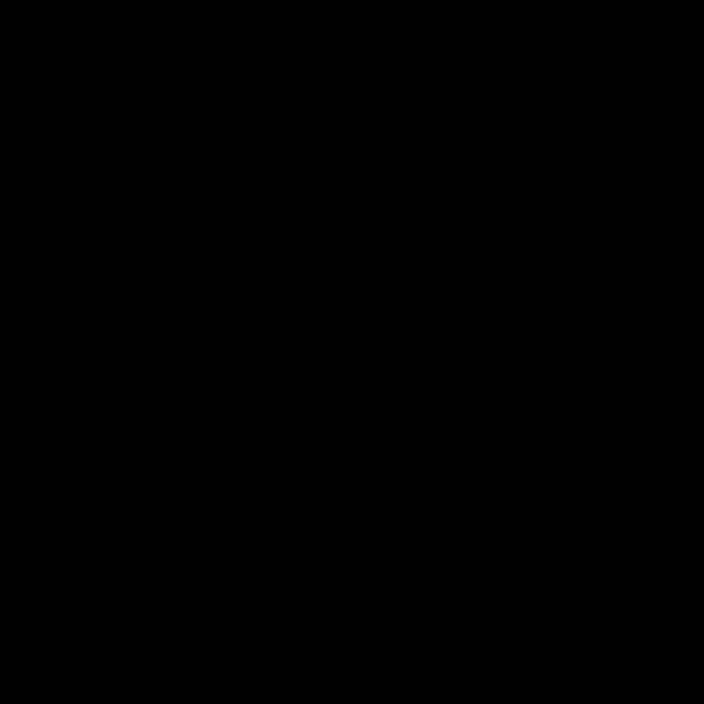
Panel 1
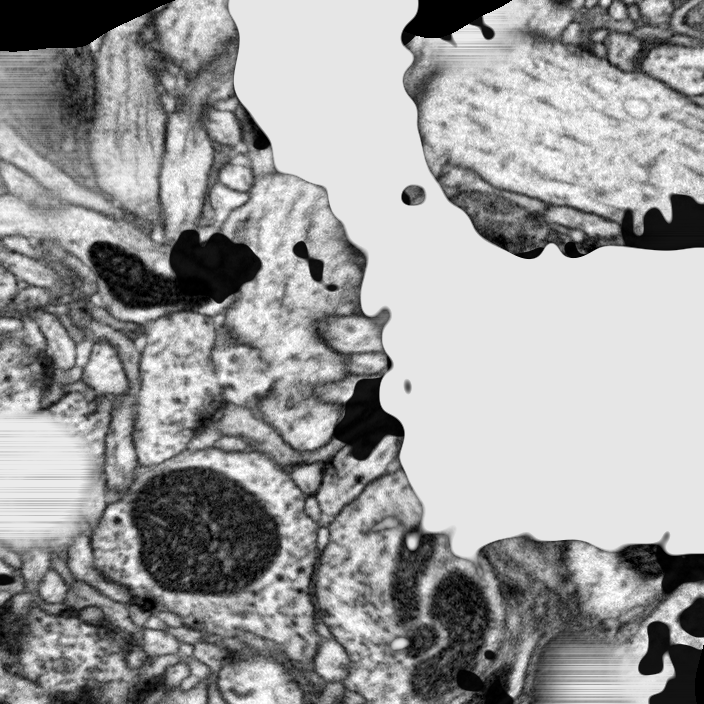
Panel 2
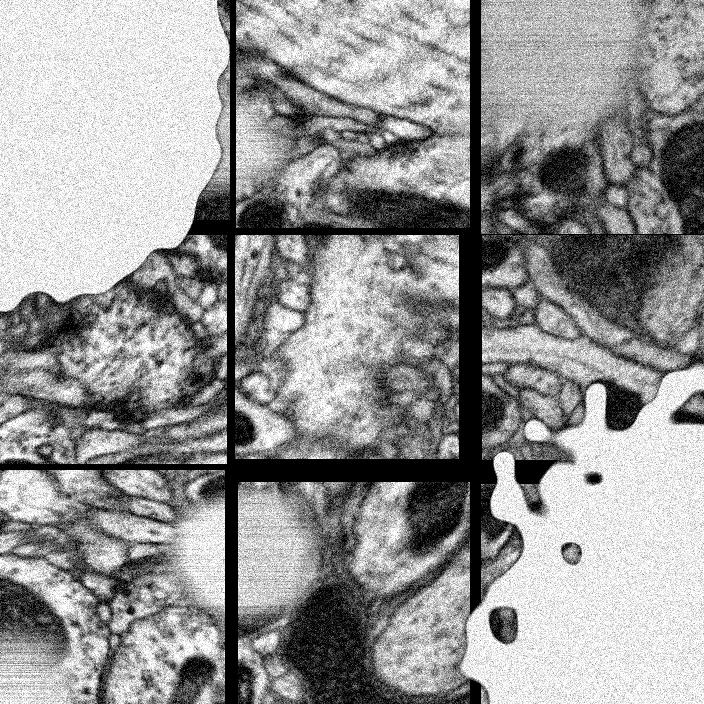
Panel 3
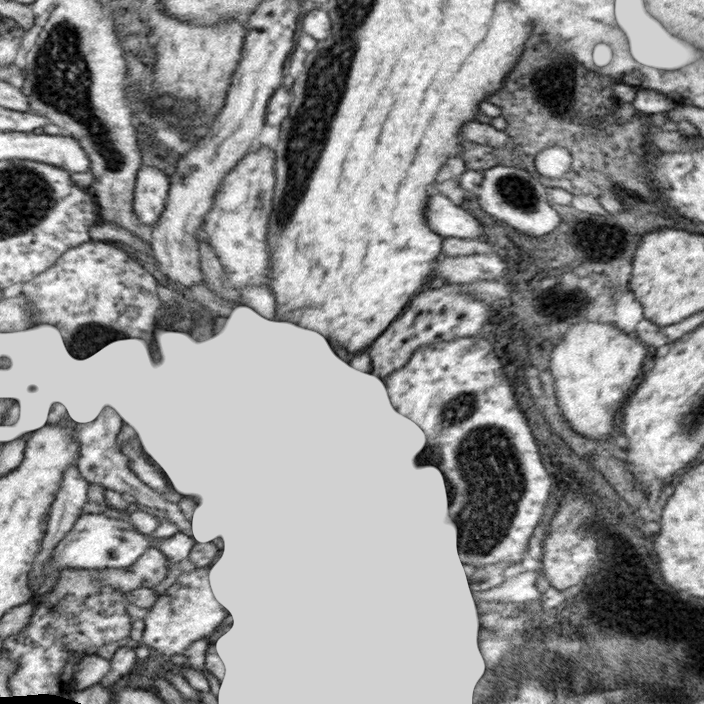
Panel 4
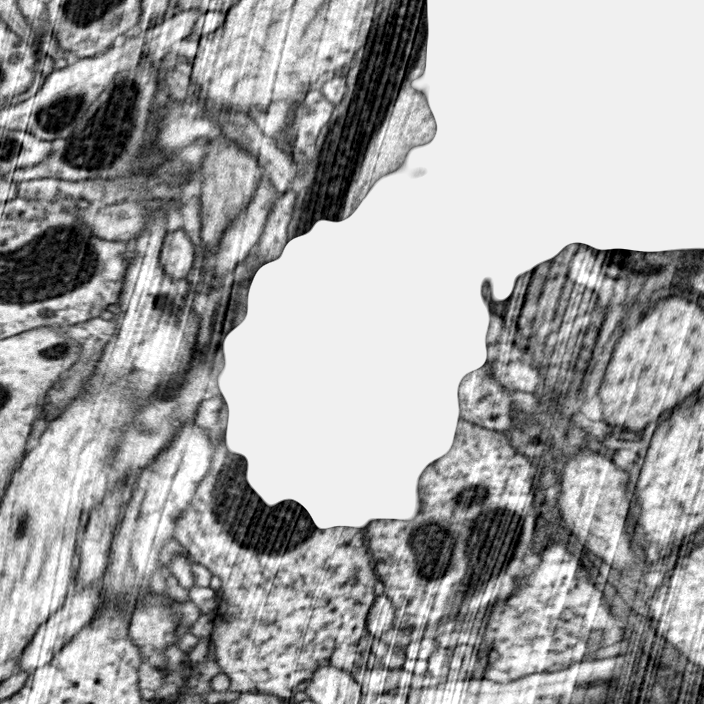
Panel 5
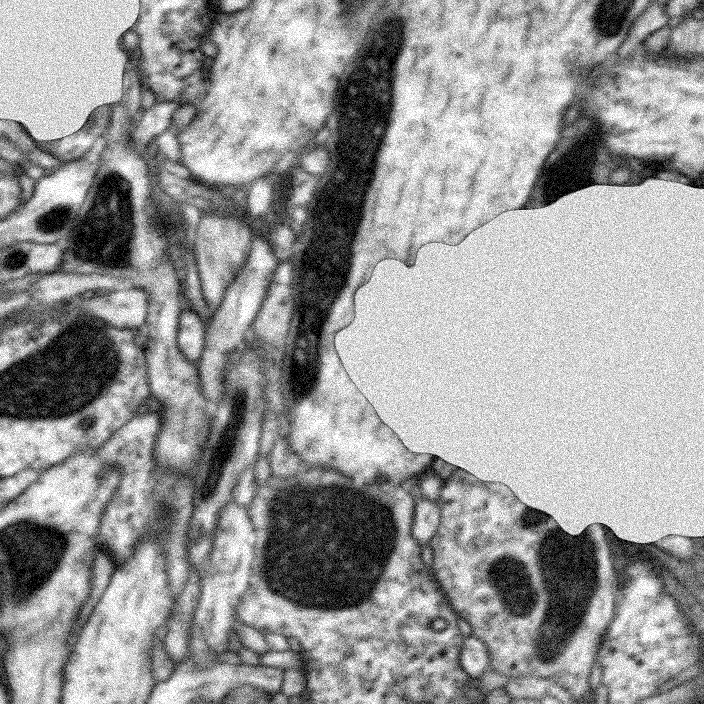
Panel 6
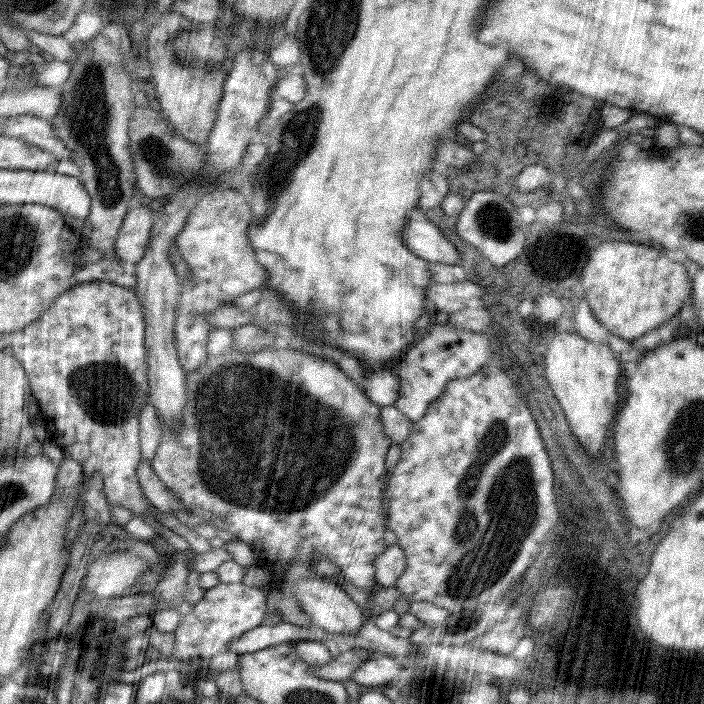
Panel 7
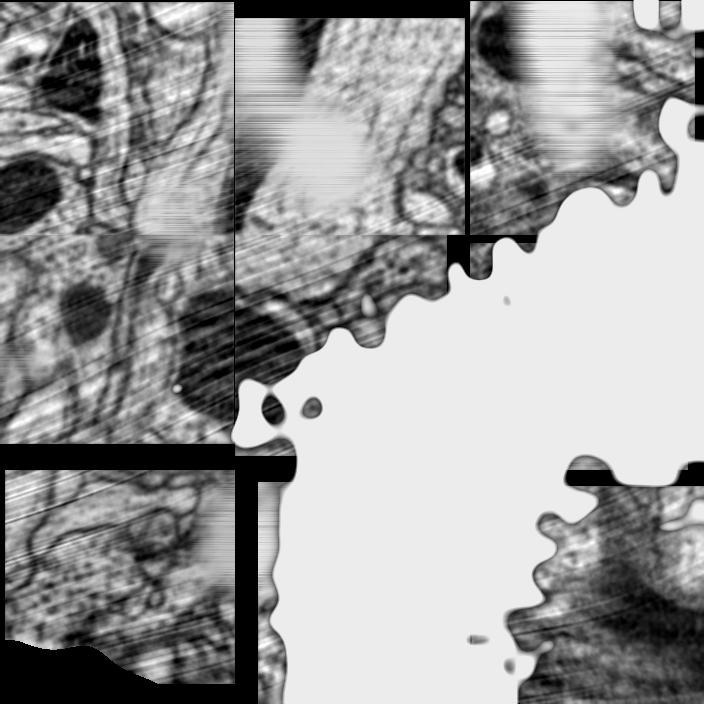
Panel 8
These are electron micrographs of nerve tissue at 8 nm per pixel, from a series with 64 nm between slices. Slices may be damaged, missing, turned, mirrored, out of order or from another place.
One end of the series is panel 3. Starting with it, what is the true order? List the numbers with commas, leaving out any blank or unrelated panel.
3, 2, 7, 4, 8, 6, 5

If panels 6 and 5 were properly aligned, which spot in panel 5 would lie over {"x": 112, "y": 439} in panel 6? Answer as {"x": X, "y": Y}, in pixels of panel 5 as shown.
{"x": 67, "y": 329}

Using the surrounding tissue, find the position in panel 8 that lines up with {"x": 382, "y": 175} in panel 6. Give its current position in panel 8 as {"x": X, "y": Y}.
{"x": 327, "y": 48}

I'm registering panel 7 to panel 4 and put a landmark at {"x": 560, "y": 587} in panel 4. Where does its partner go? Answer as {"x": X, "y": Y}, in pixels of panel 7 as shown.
{"x": 537, "y": 638}

